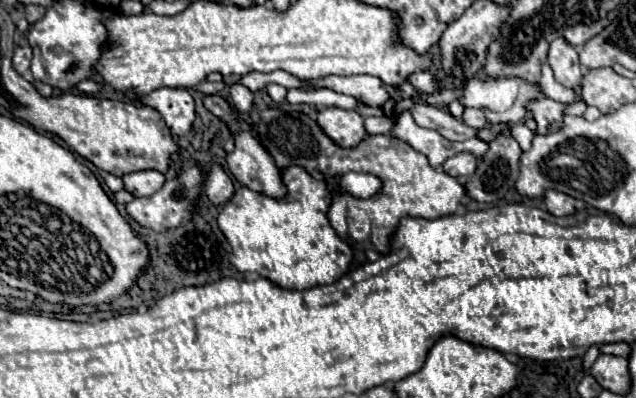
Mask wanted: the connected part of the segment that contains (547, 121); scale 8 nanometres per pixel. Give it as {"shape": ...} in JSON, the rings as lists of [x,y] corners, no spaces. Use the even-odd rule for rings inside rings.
{"shape":[[[537,97],[537,101],[529,101],[529,113],[537,121],[539,133],[551,133],[561,127],[563,117],[563,103],[557,103],[549,97]]]}

